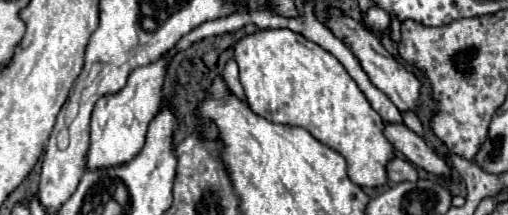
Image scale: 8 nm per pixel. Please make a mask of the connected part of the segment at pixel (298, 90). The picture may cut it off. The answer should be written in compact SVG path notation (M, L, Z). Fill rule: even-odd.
M262 30L236 44L236 62L248 106L254 114L274 122L300 126L318 142L346 158L348 176L362 188L384 186L386 164L396 156L386 140L386 122L370 106L354 78L338 58L292 30Z

